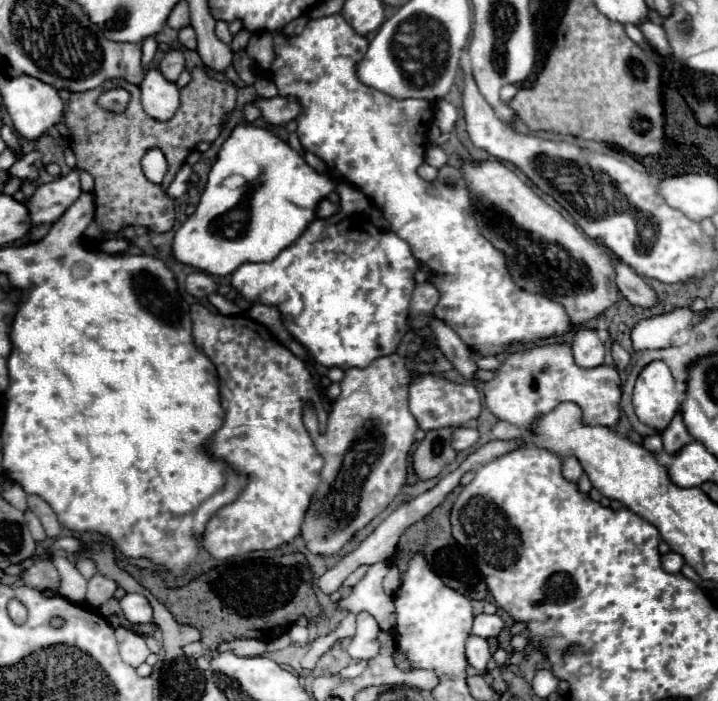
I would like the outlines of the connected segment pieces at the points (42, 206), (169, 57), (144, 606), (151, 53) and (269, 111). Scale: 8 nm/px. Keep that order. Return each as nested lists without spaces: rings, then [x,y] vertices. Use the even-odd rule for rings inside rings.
[[[72,170],[68,176],[60,176],[50,184],[38,186],[32,198],[26,202],[32,224],[56,222],[78,196],[80,196],[78,170]]]
[[[170,50],[160,62],[160,72],[170,82],[176,82],[178,76],[182,74],[182,70],[184,70],[184,56],[180,50]]]
[[[126,594],[120,600],[122,612],[124,616],[132,622],[132,624],[144,624],[144,622],[152,622],[152,608],[148,604],[148,600],[142,594]]]
[[[148,37],[142,42],[142,65],[145,70],[154,59],[157,49],[158,43],[154,37]]]
[[[276,96],[270,100],[258,100],[256,106],[262,110],[262,116],[268,124],[288,124],[294,120],[300,112],[300,100],[294,96]]]

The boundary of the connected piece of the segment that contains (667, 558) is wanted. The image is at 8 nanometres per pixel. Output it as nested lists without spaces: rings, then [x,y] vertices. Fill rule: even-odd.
[[[668,552],[668,554],[662,556],[662,566],[668,572],[680,572],[682,564],[684,564],[684,558],[680,554],[676,554],[676,552]]]

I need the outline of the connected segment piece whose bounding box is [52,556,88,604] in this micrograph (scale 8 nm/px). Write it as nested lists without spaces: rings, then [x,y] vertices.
[[[54,556],[52,562],[54,562],[54,566],[58,568],[60,578],[62,578],[62,584],[60,584],[58,594],[64,596],[64,598],[68,598],[68,600],[74,602],[74,604],[84,602],[88,580],[76,570],[76,566],[74,566],[68,558],[64,558],[64,556]]]

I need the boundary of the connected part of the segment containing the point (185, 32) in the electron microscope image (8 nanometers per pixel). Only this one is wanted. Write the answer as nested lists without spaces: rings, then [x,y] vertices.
[[[188,26],[188,28],[182,28],[180,32],[178,32],[178,40],[180,40],[180,44],[184,46],[184,48],[188,48],[188,50],[196,50],[196,32]]]

